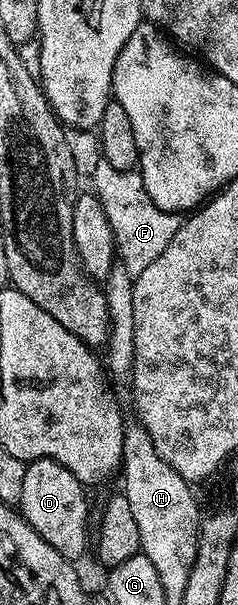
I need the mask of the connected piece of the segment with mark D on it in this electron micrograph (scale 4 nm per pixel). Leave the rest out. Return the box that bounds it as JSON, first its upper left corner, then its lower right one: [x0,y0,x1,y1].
[17,459,90,561]

